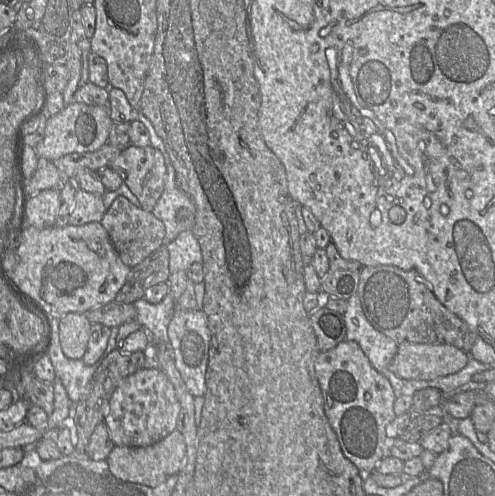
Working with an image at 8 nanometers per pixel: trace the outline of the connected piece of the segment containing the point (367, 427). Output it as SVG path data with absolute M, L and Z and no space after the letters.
M344 340L333 349L320 352L315 362L315 372L323 395L325 414L337 435L343 454L362 474L371 475L387 454L387 446L391 442L386 435L387 425L396 417L396 396L391 383L372 366L362 348L351 340Z

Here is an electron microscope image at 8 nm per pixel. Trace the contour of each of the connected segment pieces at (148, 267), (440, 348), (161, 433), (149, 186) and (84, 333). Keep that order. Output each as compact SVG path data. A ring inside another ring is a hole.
M162 244L141 263L130 268L114 300L133 304L144 297L148 288L168 282L169 276L169 251L167 245Z
M403 342L391 361L390 370L405 380L435 380L462 370L469 353L450 344Z
M142 368L122 380L104 418L115 446L148 446L176 430L180 404L173 384L160 368Z
M129 146L123 149L120 154L110 162L109 168L117 172L130 191L137 197L141 208L152 212L159 200L167 173L164 157L159 150L150 146L137 147Z
M69 312L59 319L59 341L69 359L82 359L90 336L91 322L81 312Z

